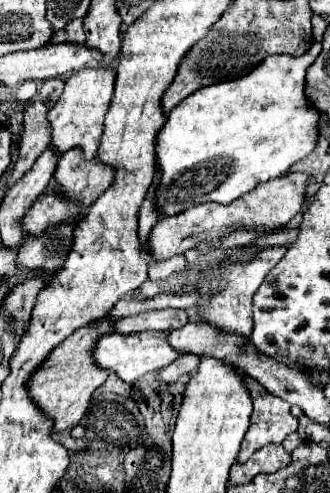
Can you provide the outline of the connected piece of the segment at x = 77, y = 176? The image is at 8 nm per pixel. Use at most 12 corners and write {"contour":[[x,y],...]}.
{"contour":[[81,149],[57,161],[53,181],[67,203],[87,211],[107,185],[111,167],[83,161]]}

